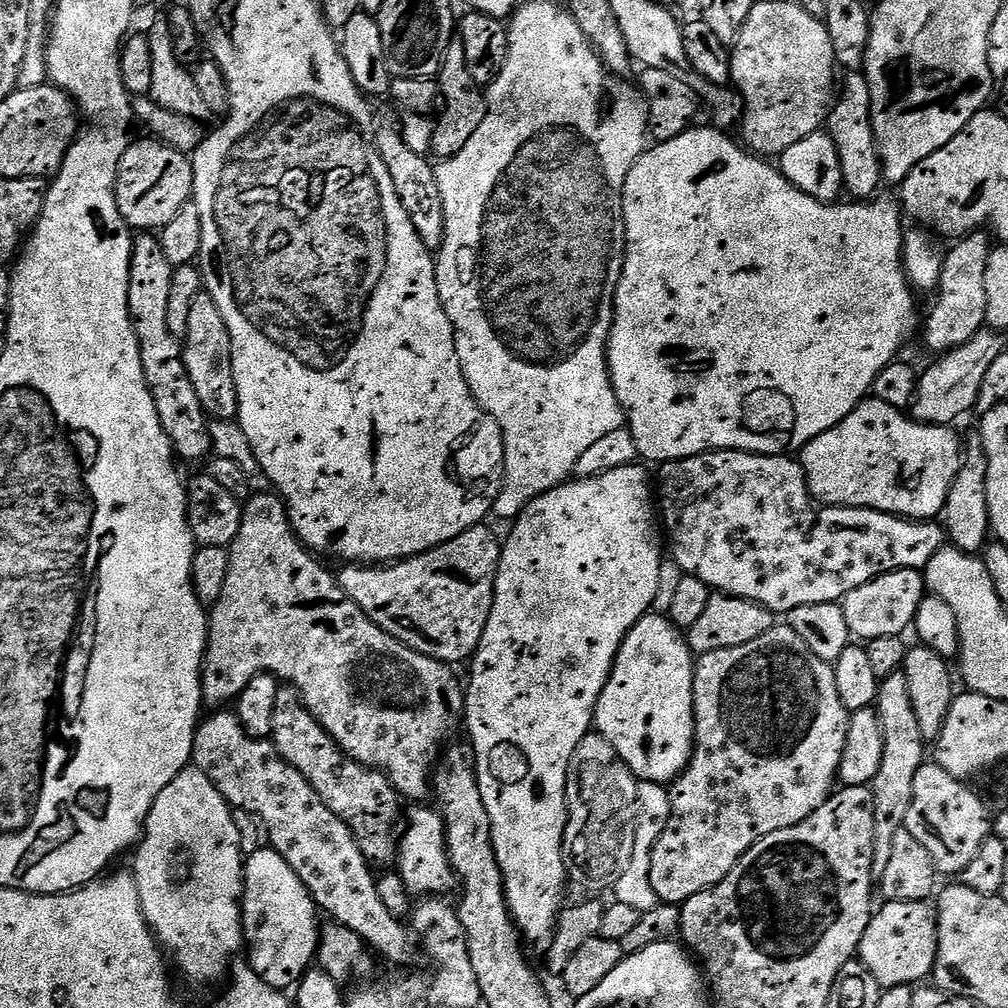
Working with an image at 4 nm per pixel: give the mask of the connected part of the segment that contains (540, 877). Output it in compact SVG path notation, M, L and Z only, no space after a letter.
M640 462L624 465L618 469L612 469L609 472L604 472L598 476L585 476L583 478L572 478L567 482L558 485L554 490L550 490L546 494L542 494L538 498L534 498L524 507L524 511L516 517L511 525L512 533L509 534L508 540L503 541L500 549L500 565L498 566L498 574L496 575L496 585L494 586L494 602L490 610L490 618L486 622L486 630L482 630L482 642L476 647L476 655L471 657L470 665L472 664L472 677L466 680L466 691L464 694L464 718L466 721L466 732L468 728L467 739L470 741L474 763L476 765L476 781L480 787L482 794L482 802L486 806L486 814L490 818L490 826L492 827L492 849L498 858L498 866L504 875L504 893L508 896L508 910L512 913L513 920L516 921L517 928L520 929L525 941L533 940L534 943L543 945L545 942L551 941L555 931L557 919L565 907L564 901L564 884L569 883L568 869L564 866L564 831L566 830L566 822L568 821L568 767L572 765L574 754L578 750L578 746L582 742L582 738L590 735L594 728L594 717L596 715L596 703L602 694L602 690L606 686L606 682L612 673L612 667L616 661L618 650L622 646L622 642L626 638L626 634L641 620L643 616L649 615L653 611L656 603L656 595L658 594L658 574L662 570L666 559L666 548L662 543L662 528L658 523L658 504L654 499L654 480L648 477L648 472L643 468L645 465Z

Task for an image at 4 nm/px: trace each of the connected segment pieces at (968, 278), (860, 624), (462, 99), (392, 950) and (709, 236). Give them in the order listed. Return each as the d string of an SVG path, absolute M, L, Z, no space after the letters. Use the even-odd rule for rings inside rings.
M983 231L974 232L955 241L956 244L944 253L939 287L934 292L936 309L927 313L922 324L924 344L932 354L945 354L970 342L986 324L986 262L990 258L994 244L984 237Z
M917 569L887 572L844 597L842 607L846 614L846 626L860 642L900 636L907 628L909 631L913 627L918 606L924 601L925 595L924 577Z
M459 38L453 39L448 45L444 61L440 63L438 79L444 95L444 111L435 121L431 155L437 161L442 161L454 158L460 153L462 146L466 146L466 142L474 138L478 126L482 126L488 113L488 101L481 85L476 84L474 78L470 78L470 69L466 67L466 50L462 50Z
M235 711L213 712L216 713L209 720L208 717L201 719L196 729L191 758L194 767L202 770L202 774L206 774L206 778L210 778L214 786L218 786L218 790L233 809L249 812L256 817L266 833L267 843L278 854L282 854L286 862L290 862L290 870L294 870L294 874L302 878L302 886L306 886L317 909L325 917L328 915L329 921L354 930L354 934L358 934L358 938L362 938L377 957L385 956L392 964L414 963L420 952L422 956L421 941L412 937L413 929L401 917L386 910L386 905L378 894L377 877L372 876L373 869L362 854L350 826L346 826L346 822L342 822L342 818L338 818L338 814L334 814L334 810L330 810L330 806L326 806L326 802L318 798L318 790L314 790L314 786L310 786L310 782L306 782L306 778L302 778L302 774L294 770L294 766L284 761L282 754L278 754L278 750L272 745L271 739L256 740L253 736L248 736Z
M693 126L687 132L681 134L673 140L665 140L649 147L644 155L639 156L636 164L630 170L626 178L624 187L624 197L622 198L622 210L624 211L624 229L626 230L626 250L624 251L624 269L620 275L620 281L616 287L616 297L614 298L614 318L612 319L612 329L608 339L608 373L612 375L612 385L614 394L618 402L624 407L626 413L626 428L632 432L633 440L637 444L639 455L645 461L656 460L657 465L666 464L669 460L685 460L691 456L697 456L703 452L751 452L754 456L782 456L785 454L799 453L818 434L838 426L842 418L846 418L851 412L860 405L861 400L865 399L872 391L872 383L897 359L896 356L903 346L904 340L908 340L912 335L917 335L918 329L922 324L922 312L916 309L917 293L908 281L908 276L904 272L903 248L905 225L900 225L902 220L902 208L895 199L880 200L873 199L871 202L848 202L852 204L840 204L841 202L825 202L815 200L806 195L802 190L798 190L783 176L779 167L772 168L767 159L753 154L747 147L735 144L731 140L727 131L715 126L699 128Z

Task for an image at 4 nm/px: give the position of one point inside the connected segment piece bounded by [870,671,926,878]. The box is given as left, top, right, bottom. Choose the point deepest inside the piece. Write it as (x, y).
(903, 755)

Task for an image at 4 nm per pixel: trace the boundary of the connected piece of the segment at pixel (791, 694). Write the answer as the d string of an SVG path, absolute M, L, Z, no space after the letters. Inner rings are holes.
M773 626L769 632L762 634L762 638L754 638L754 642L746 642L746 646L734 646L730 650L714 650L710 654L699 657L694 664L694 718L696 719L696 748L692 751L692 761L688 763L686 771L673 780L670 785L672 793L672 813L670 822L664 833L658 838L654 846L654 854L650 858L650 886L654 886L654 894L661 904L685 904L694 894L702 894L702 890L713 888L722 882L734 870L742 857L748 853L766 834L774 834L774 830L786 830L798 826L818 806L828 801L838 784L840 763L846 750L848 738L848 721L850 713L846 706L842 706L842 698L838 698L838 682L833 665L818 658L794 634L794 630L787 626Z

